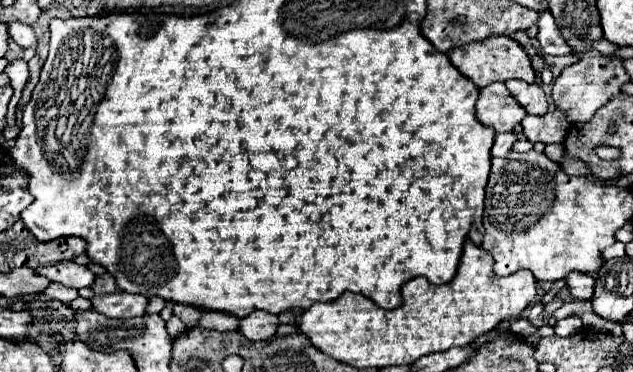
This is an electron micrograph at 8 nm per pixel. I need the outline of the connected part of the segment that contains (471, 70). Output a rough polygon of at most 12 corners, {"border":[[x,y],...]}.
{"border":[[508,36],[452,48],[448,58],[478,88],[534,82],[524,48]]}

